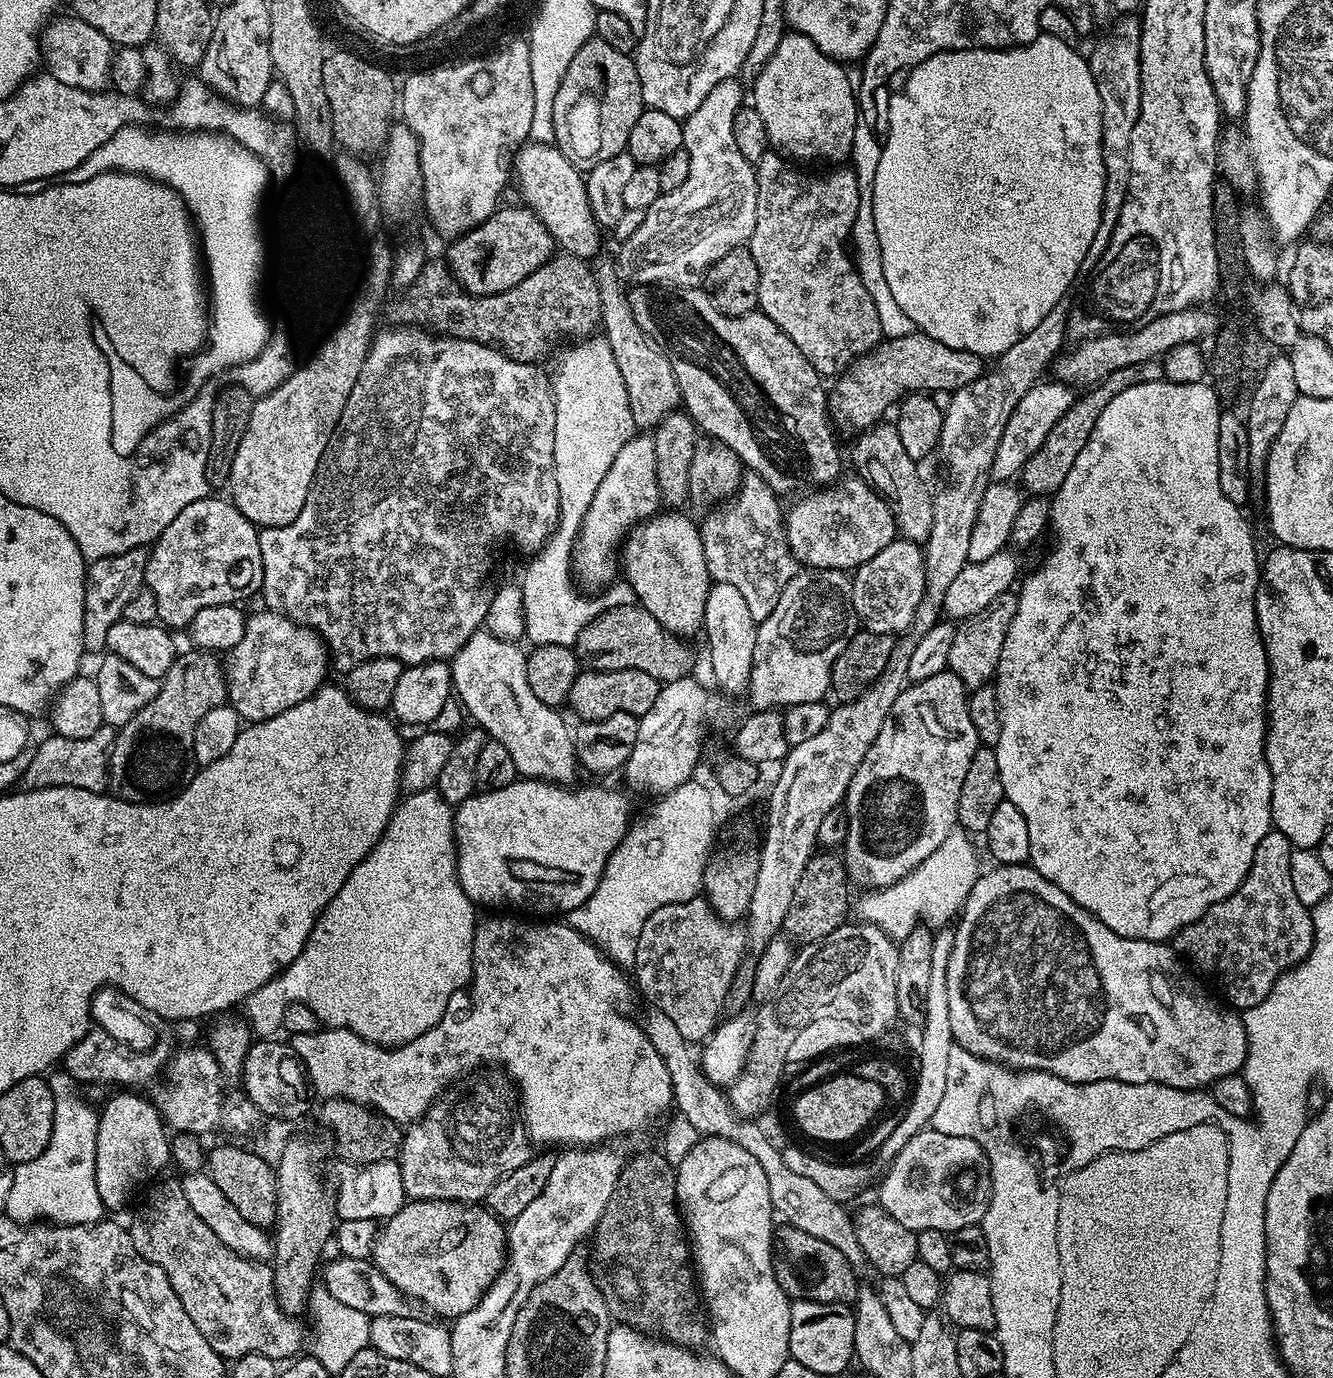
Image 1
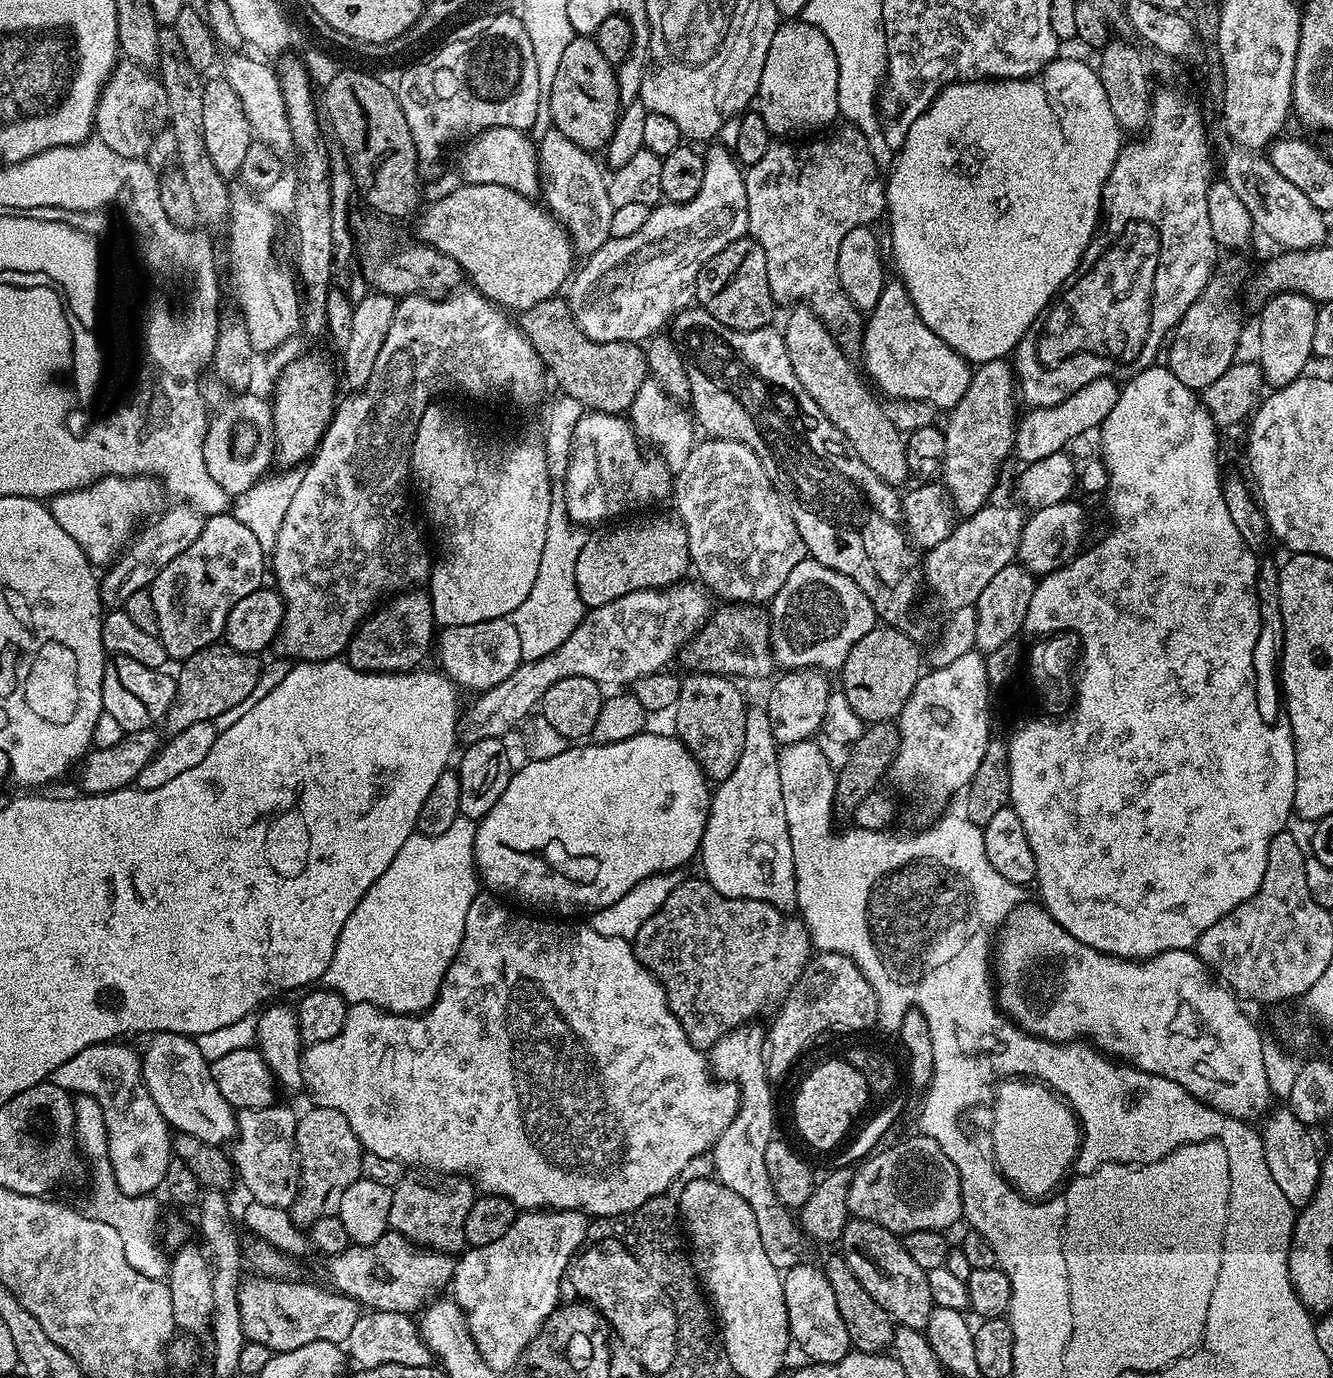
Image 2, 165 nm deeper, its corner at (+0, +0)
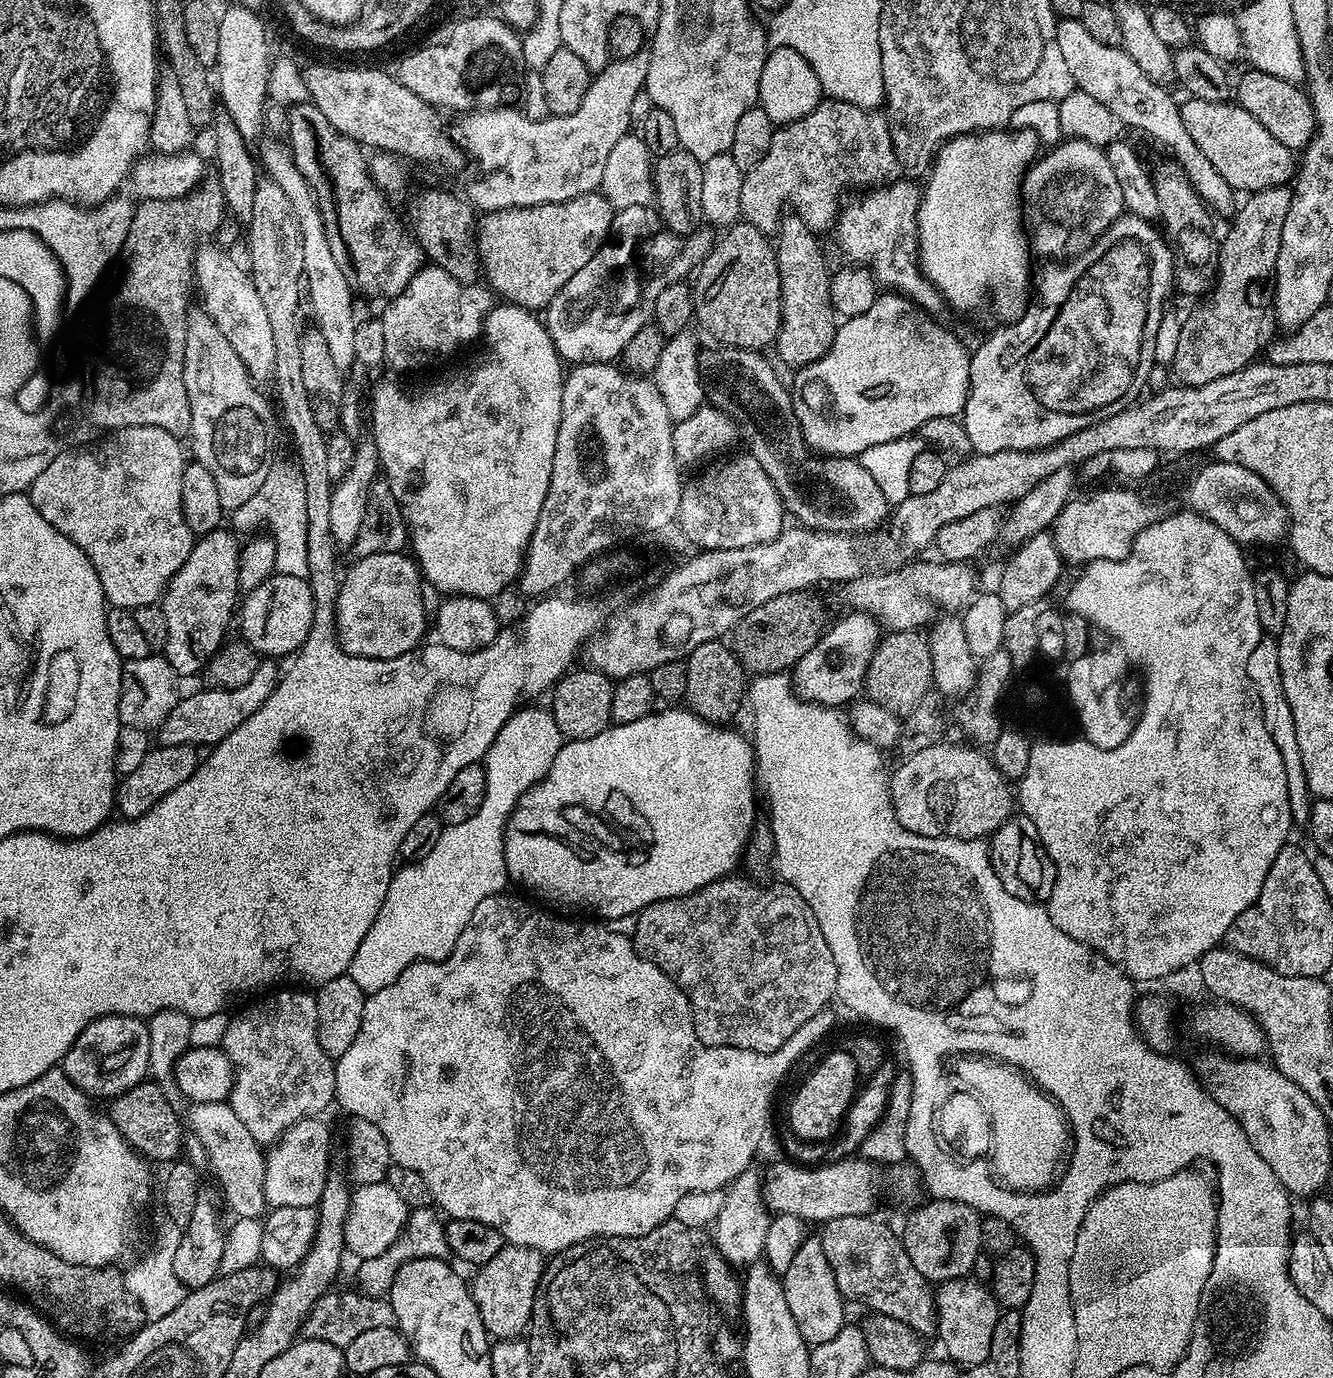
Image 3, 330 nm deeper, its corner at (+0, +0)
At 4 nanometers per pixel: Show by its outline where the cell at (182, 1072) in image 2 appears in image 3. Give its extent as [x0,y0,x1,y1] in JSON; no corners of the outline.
[187,1103,268,1220]

